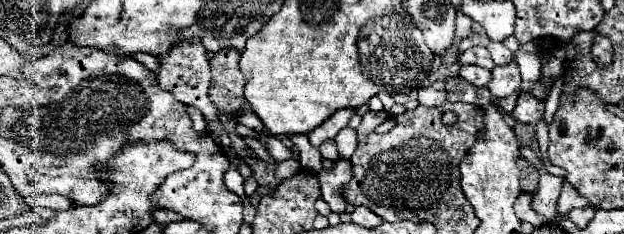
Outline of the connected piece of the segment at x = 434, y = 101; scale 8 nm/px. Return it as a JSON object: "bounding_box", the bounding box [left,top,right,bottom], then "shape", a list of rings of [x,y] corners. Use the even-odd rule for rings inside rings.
{"bounding_box":[418,81,446,107],"shape":[[[436,81],[428,87],[418,89],[418,103],[424,107],[438,107],[446,101],[446,91],[444,91],[444,81]]]}

